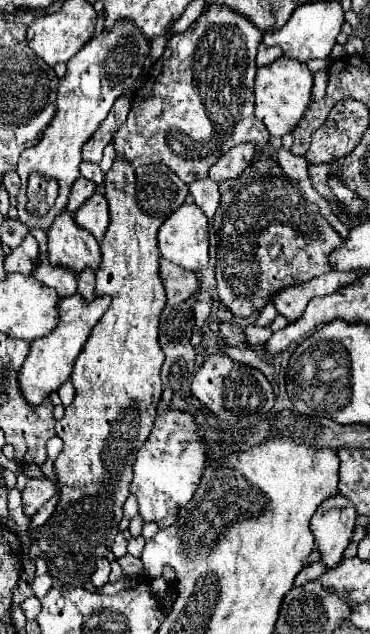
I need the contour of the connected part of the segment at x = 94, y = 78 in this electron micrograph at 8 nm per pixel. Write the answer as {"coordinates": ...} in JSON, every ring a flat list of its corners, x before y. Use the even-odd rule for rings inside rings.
{"coordinates":[[120,23,120,27,114,27,112,31,102,31,98,37,92,37,70,61,68,71,60,79,58,87,58,111,50,123,50,127,44,131,38,145,28,147,18,161,16,173,22,179,22,189,18,193,18,221,24,223,30,229,48,229,54,219,64,213,70,189,74,181,80,177,80,163,82,163,82,145,92,137,92,133,98,129,98,125,106,119,110,113,114,101,124,93,124,89,132,87,134,81,142,75,144,61,150,53,150,43,132,27,132,23],[30,173,40,173,44,177,52,177,58,181,60,191,56,197,54,207,44,217,28,215,26,211,26,183]]}

